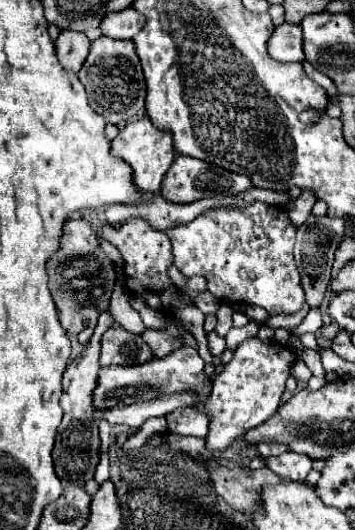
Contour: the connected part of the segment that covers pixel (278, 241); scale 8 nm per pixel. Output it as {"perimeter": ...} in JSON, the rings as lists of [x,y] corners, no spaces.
{"perimeter":[[[252,202],[248,206],[220,206],[210,208],[200,214],[194,222],[178,226],[166,232],[172,242],[174,266],[186,276],[204,276],[206,290],[218,300],[228,300],[230,304],[254,304],[266,308],[272,316],[294,314],[304,304],[304,290],[300,284],[300,274],[292,260],[292,248],[296,240],[296,226],[290,222],[284,208],[268,206],[264,202]]]}

